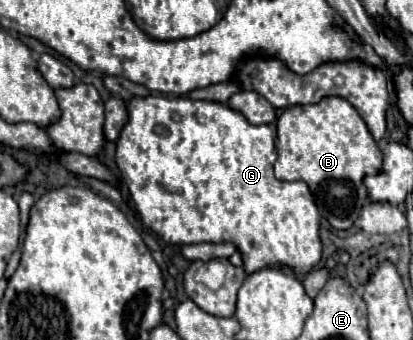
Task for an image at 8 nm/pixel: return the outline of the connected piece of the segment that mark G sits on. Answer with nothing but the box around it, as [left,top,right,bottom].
[117,96,323,274]

